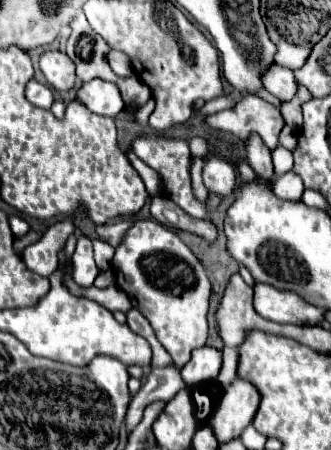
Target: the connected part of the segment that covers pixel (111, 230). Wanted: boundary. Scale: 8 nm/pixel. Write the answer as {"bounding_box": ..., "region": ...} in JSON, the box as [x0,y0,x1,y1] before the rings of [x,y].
{"bounding_box":[96,220,133,248],"region":[[[122,220],[115,224],[105,224],[102,226],[96,227],[96,233],[98,238],[106,240],[107,243],[112,244],[116,248],[124,238],[126,230],[133,225],[133,222],[130,220]]]}

